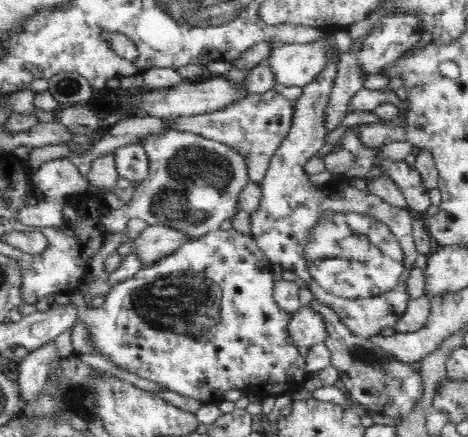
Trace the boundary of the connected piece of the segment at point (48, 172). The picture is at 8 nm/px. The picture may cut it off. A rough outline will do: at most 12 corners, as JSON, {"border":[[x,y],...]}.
{"border":[[69,158],[42,164],[30,176],[44,198],[16,219],[28,227],[55,226],[72,195],[89,181]]}

